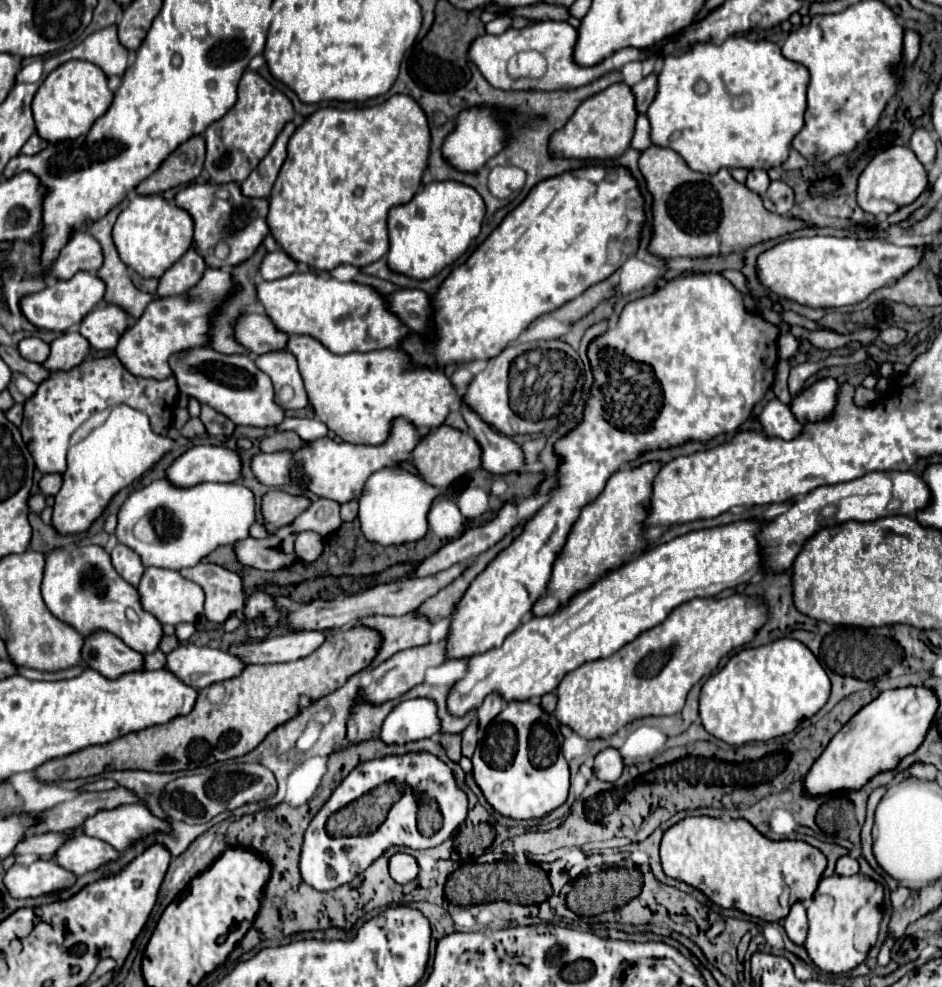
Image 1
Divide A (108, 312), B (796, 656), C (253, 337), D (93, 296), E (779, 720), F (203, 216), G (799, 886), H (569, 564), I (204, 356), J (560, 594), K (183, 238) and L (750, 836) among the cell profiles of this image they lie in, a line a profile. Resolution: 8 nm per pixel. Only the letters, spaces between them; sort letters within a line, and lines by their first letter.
A
B E
C
D
F
G L
H J
I
K

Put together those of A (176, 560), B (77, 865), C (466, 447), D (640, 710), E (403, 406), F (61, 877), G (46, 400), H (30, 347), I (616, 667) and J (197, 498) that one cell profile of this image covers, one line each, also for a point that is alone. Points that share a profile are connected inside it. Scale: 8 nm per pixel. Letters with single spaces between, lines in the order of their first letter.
A J
B
C
D I
E
F
G
H

